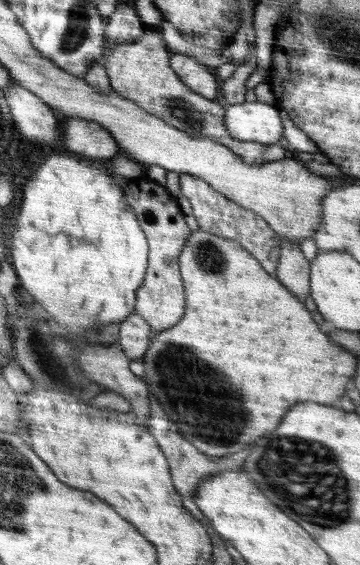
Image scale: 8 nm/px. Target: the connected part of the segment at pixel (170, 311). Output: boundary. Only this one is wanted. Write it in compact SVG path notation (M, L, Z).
M141 176L122 186L123 196L134 211L149 247L144 281L136 292L134 314L141 315L150 326L151 335L168 329L184 315L184 286L179 273L179 254L190 237L191 230L184 220L174 197L166 187L147 176Z

